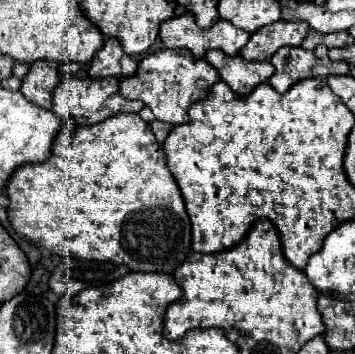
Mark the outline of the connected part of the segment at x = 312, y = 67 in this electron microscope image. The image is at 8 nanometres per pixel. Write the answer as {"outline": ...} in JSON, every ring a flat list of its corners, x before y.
{"outline":[[321,45,313,51,303,47,281,47,271,57,275,73,269,79,271,87,285,93,293,83,307,77,329,77,335,71,335,63,327,57,327,47]]}

